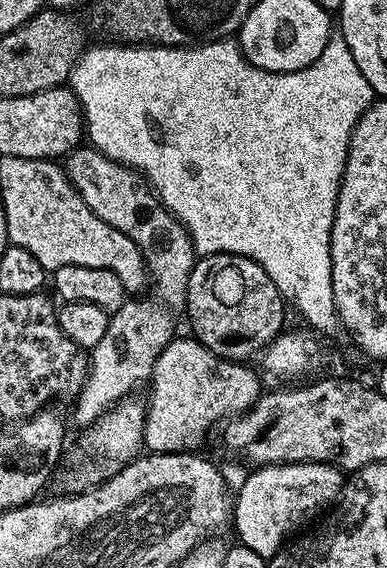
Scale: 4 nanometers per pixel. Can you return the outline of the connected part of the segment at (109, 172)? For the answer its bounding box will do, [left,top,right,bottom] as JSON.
[62,147,197,427]

